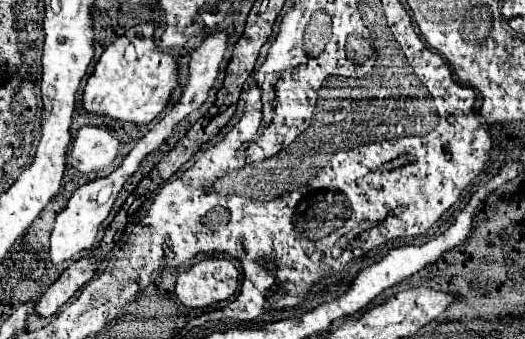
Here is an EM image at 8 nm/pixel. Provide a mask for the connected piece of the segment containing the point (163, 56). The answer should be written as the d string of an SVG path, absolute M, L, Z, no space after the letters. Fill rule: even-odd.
M154 21L132 27L104 51L84 89L84 109L88 113L110 115L116 121L146 125L166 107L174 89L178 87L178 63L170 53L160 51L154 43L156 27L158 23ZM128 45L134 45L136 49L134 61L124 59L124 51Z

